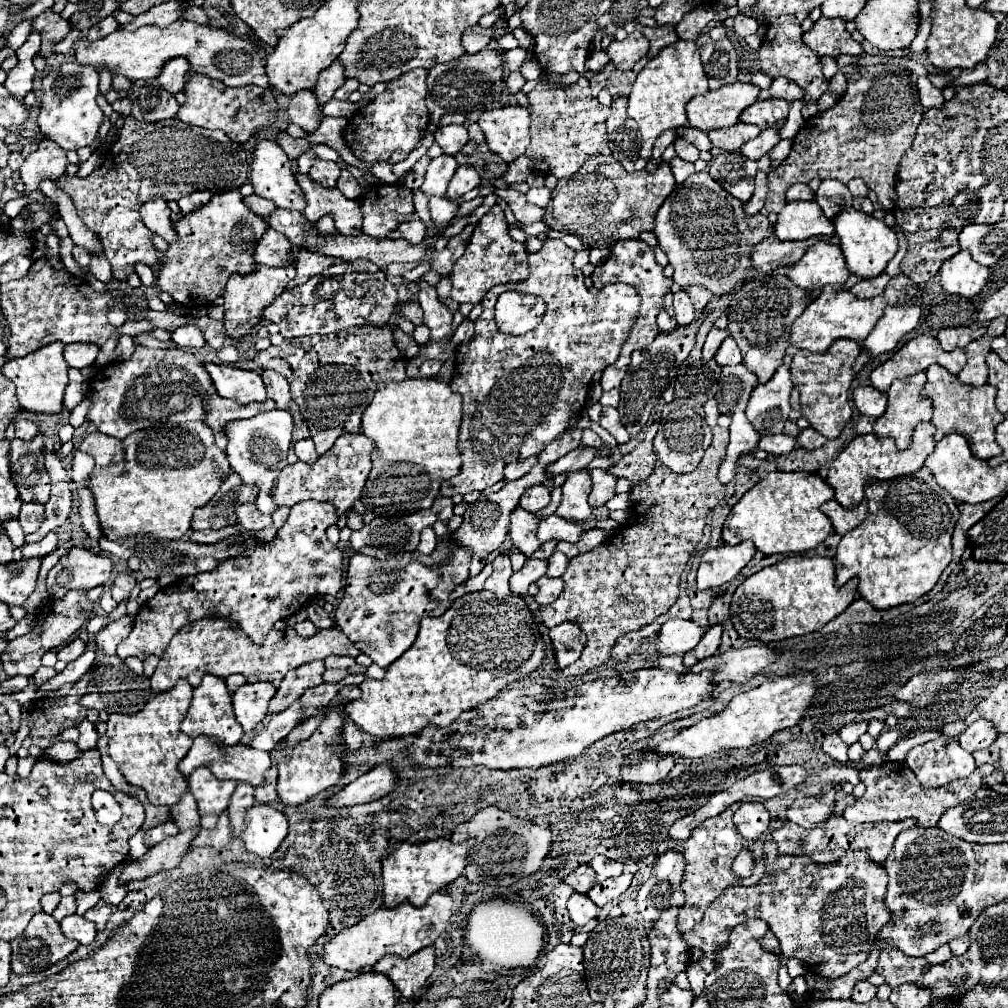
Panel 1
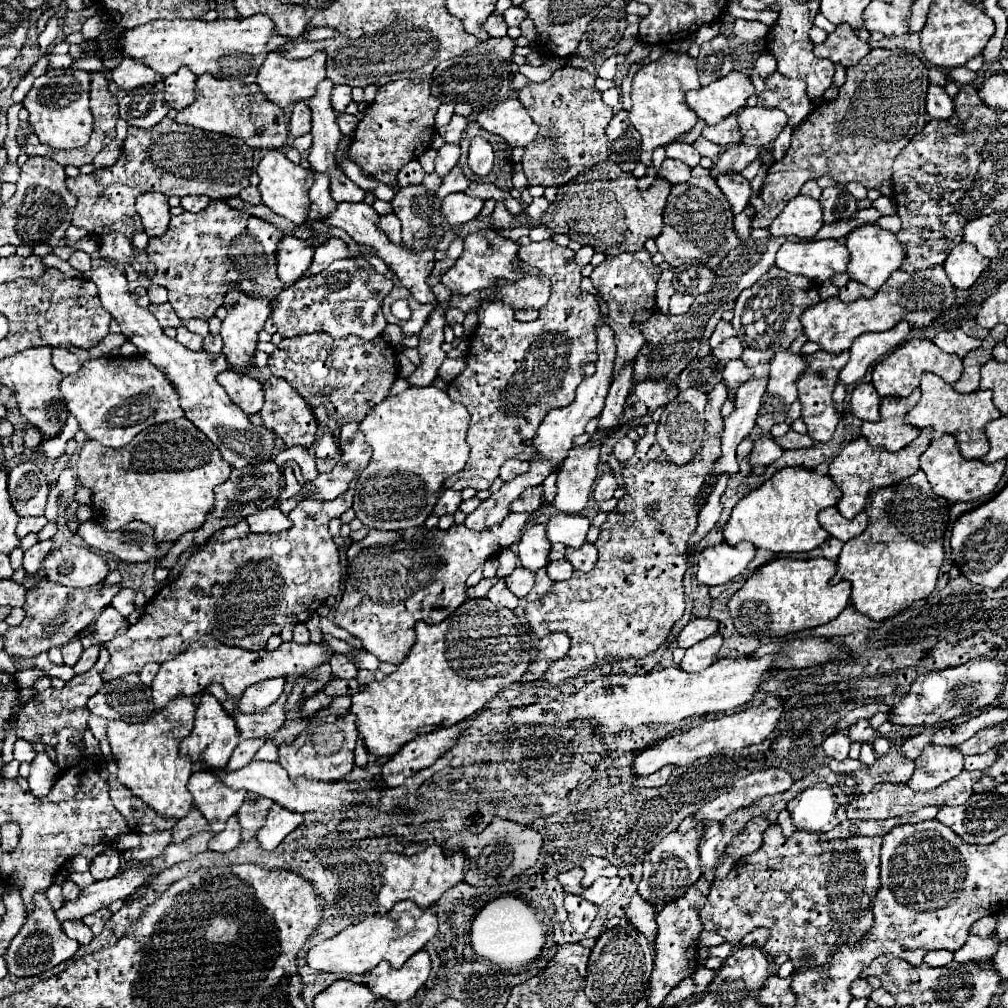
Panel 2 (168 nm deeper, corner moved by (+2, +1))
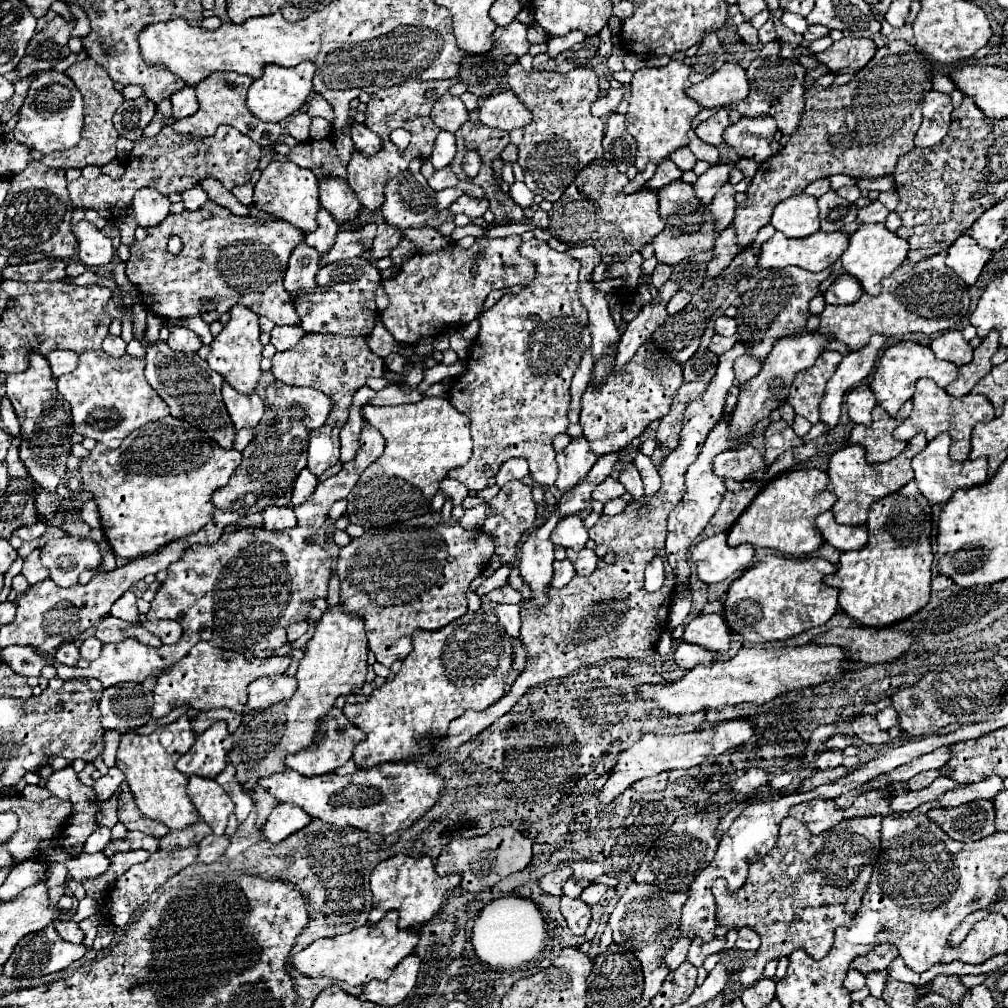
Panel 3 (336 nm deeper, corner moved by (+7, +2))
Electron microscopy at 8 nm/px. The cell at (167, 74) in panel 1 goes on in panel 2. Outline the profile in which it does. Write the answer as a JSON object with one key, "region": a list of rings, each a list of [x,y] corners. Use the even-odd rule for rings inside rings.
{"region":[[[181,68],[179,72],[175,72],[173,76],[165,78],[165,102],[169,104],[169,108],[181,112],[185,110],[189,104],[193,104],[195,100],[195,80],[197,76],[189,70],[189,68]]]}

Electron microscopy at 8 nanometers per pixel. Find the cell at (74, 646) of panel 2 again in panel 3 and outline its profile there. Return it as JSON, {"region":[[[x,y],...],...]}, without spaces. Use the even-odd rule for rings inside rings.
{"region":[[[62,643],[58,649],[56,649],[56,661],[58,663],[64,663],[64,665],[76,665],[78,659],[80,659],[80,653],[78,653],[78,647],[74,643]]]}

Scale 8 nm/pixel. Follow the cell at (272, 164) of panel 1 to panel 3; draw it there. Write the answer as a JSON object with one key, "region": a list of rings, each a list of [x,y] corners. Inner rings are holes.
{"region":[[[272,161],[260,175],[258,183],[254,185],[254,207],[280,219],[292,223],[294,227],[302,229],[304,233],[316,229],[316,211],[318,211],[318,181],[310,169],[298,167],[292,161]]]}

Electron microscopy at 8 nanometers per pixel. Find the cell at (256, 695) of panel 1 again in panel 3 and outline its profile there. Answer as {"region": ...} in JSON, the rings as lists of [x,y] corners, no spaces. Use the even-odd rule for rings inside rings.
{"region":[[[290,675],[260,677],[248,685],[248,703],[246,709],[260,709],[270,703],[292,697],[296,691],[296,679]]]}

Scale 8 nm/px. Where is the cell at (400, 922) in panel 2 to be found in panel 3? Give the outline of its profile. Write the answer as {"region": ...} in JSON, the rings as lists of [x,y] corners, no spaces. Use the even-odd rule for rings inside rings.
{"region":[[[388,911],[376,925],[362,925],[350,933],[318,939],[294,955],[292,965],[308,977],[332,977],[348,985],[364,985],[372,979],[388,979],[392,969],[414,951],[418,943],[416,929],[398,927],[398,911]]]}

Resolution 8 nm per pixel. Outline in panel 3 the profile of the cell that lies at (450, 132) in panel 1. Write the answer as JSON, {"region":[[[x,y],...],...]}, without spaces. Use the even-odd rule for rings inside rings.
{"region":[[[444,93],[434,103],[430,117],[432,117],[434,125],[440,127],[442,131],[456,133],[460,129],[460,125],[464,125],[468,121],[468,111],[466,111],[464,103],[460,101],[460,97],[452,97],[452,95]]]}

